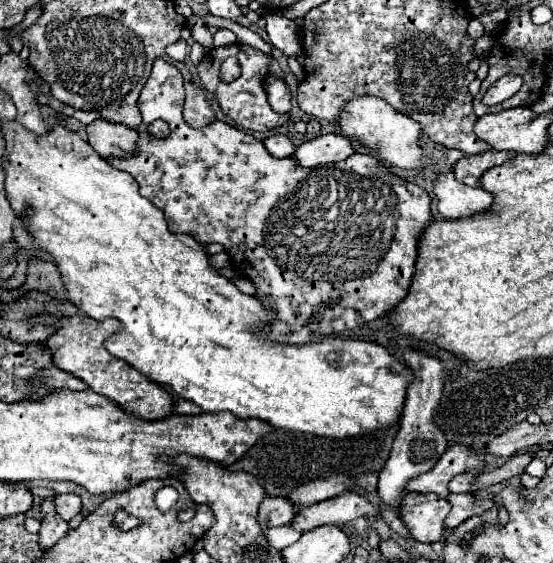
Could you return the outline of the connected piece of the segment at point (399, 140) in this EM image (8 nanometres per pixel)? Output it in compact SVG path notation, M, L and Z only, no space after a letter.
M357 97L353 99L341 113L339 127L345 137L355 139L363 147L377 151L383 161L397 169L423 169L431 167L435 161L431 155L425 153L425 149L419 145L421 139L421 127L411 117L405 117L403 113L395 111L391 105L387 105L383 99L377 97Z

